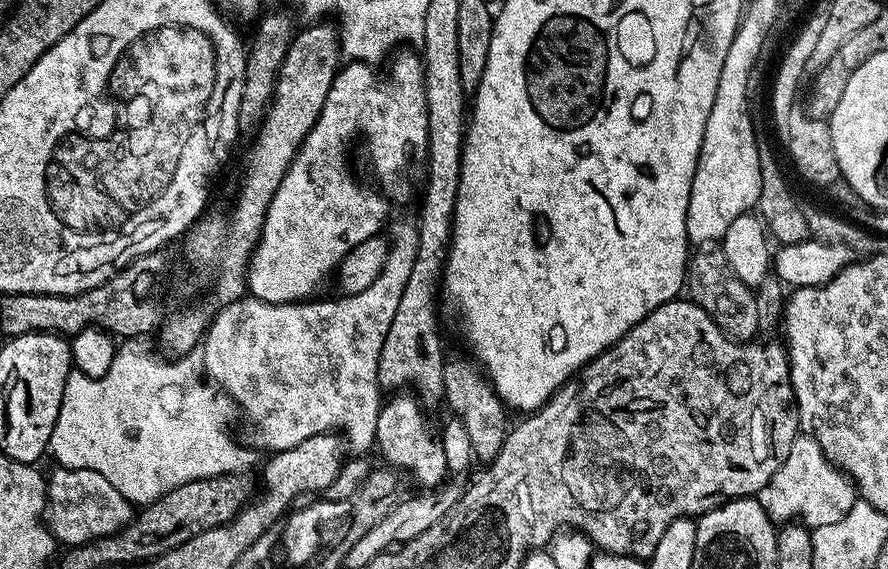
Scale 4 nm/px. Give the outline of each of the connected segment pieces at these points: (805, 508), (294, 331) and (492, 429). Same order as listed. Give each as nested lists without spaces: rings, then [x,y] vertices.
[[[797,435],[794,446],[790,446],[790,454],[786,454],[786,462],[778,466],[778,474],[770,478],[770,482],[758,494],[760,505],[773,522],[803,522],[809,529],[818,526],[830,526],[830,522],[838,522],[838,518],[846,518],[850,506],[858,499],[856,485],[849,476],[845,476],[832,461],[826,458],[822,446],[812,436]]]
[[[395,220],[386,232],[389,243],[386,266],[382,266],[382,274],[378,274],[362,294],[341,295],[340,300],[316,298],[299,304],[271,304],[241,298],[219,309],[212,317],[202,341],[207,376],[224,390],[242,416],[244,414],[248,419],[252,427],[251,443],[257,449],[269,448],[267,451],[275,454],[296,448],[298,442],[306,442],[306,438],[314,438],[323,432],[339,433],[339,428],[344,428],[343,439],[349,449],[353,448],[353,453],[367,453],[367,448],[375,445],[382,403],[378,354],[382,354],[386,330],[390,330],[390,322],[394,322],[398,301],[418,254],[417,225],[413,221],[411,224],[408,220]]]
[[[451,357],[445,361],[443,368],[445,405],[469,431],[470,444],[475,452],[474,458],[479,463],[482,461],[482,464],[489,464],[495,460],[504,445],[508,429],[508,421],[506,422],[508,412],[504,402],[481,369],[471,359],[468,360]]]

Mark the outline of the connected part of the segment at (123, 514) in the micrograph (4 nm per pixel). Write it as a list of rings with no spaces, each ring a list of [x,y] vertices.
[[[53,467],[48,481],[46,523],[61,545],[85,544],[99,536],[109,536],[128,525],[133,505],[94,470]]]

